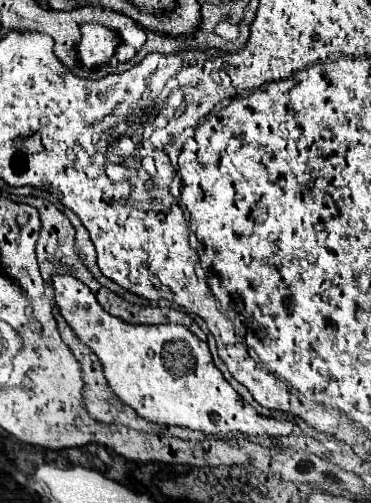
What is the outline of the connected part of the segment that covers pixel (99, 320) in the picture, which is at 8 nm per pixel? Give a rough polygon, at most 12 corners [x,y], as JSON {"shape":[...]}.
{"shape":[[73,275],[55,303],[143,419],[283,437],[183,325],[109,315]]}

